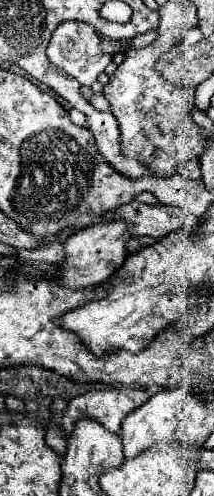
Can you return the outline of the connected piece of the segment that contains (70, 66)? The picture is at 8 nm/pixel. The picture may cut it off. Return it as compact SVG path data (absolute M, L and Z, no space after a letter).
M68 20L52 32L52 40L46 48L46 54L56 68L74 76L82 86L92 86L98 80L98 76L106 70L106 66L112 62L112 58L100 50L100 38L96 30L90 24L82 24L76 20Z

